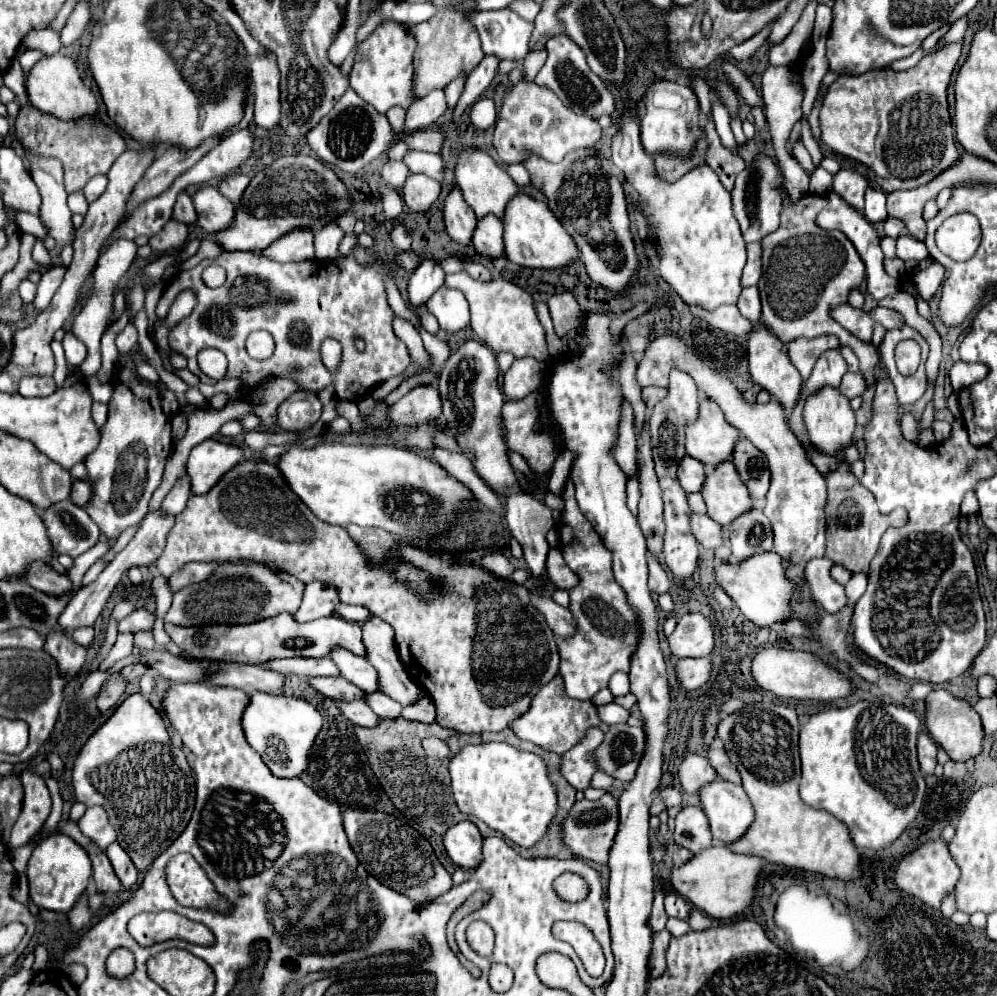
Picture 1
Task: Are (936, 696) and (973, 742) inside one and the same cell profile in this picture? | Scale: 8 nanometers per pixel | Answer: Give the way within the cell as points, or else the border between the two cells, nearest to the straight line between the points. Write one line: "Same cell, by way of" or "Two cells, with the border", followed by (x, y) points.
Same cell, by way of (947, 724)

